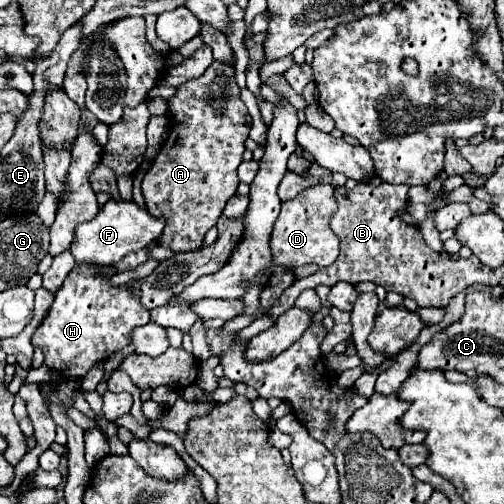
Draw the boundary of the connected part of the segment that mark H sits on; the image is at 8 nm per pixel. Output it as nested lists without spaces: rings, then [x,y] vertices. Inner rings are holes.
[[[76,265],[66,281],[62,283],[60,291],[56,293],[56,299],[42,321],[42,325],[32,335],[32,345],[40,347],[46,355],[44,365],[58,373],[60,377],[70,379],[82,379],[98,361],[108,359],[112,353],[124,349],[130,343],[130,333],[134,327],[144,325],[150,321],[150,313],[130,295],[126,287],[112,287],[108,279],[98,277],[98,265]]]

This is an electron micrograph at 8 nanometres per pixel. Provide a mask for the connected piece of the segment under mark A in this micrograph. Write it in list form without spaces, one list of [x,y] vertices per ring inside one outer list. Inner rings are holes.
[[[236,59],[230,65],[212,61],[202,77],[182,83],[176,95],[166,101],[170,133],[144,175],[142,195],[148,213],[166,221],[156,243],[176,253],[194,251],[204,243],[206,231],[218,223],[226,201],[236,195],[240,183],[236,169],[242,163],[252,117],[240,99],[234,63]]]

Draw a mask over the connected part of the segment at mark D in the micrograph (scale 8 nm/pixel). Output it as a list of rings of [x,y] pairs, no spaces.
[[[314,185],[298,193],[292,201],[284,201],[280,215],[272,227],[270,233],[270,251],[272,251],[272,263],[266,267],[264,273],[258,273],[252,281],[244,283],[244,297],[240,299],[244,303],[242,315],[254,315],[260,309],[260,289],[264,281],[272,275],[274,267],[300,267],[316,263],[319,268],[329,267],[338,257],[338,237],[330,231],[328,219],[334,213],[334,199],[332,199],[334,187],[332,185]]]

